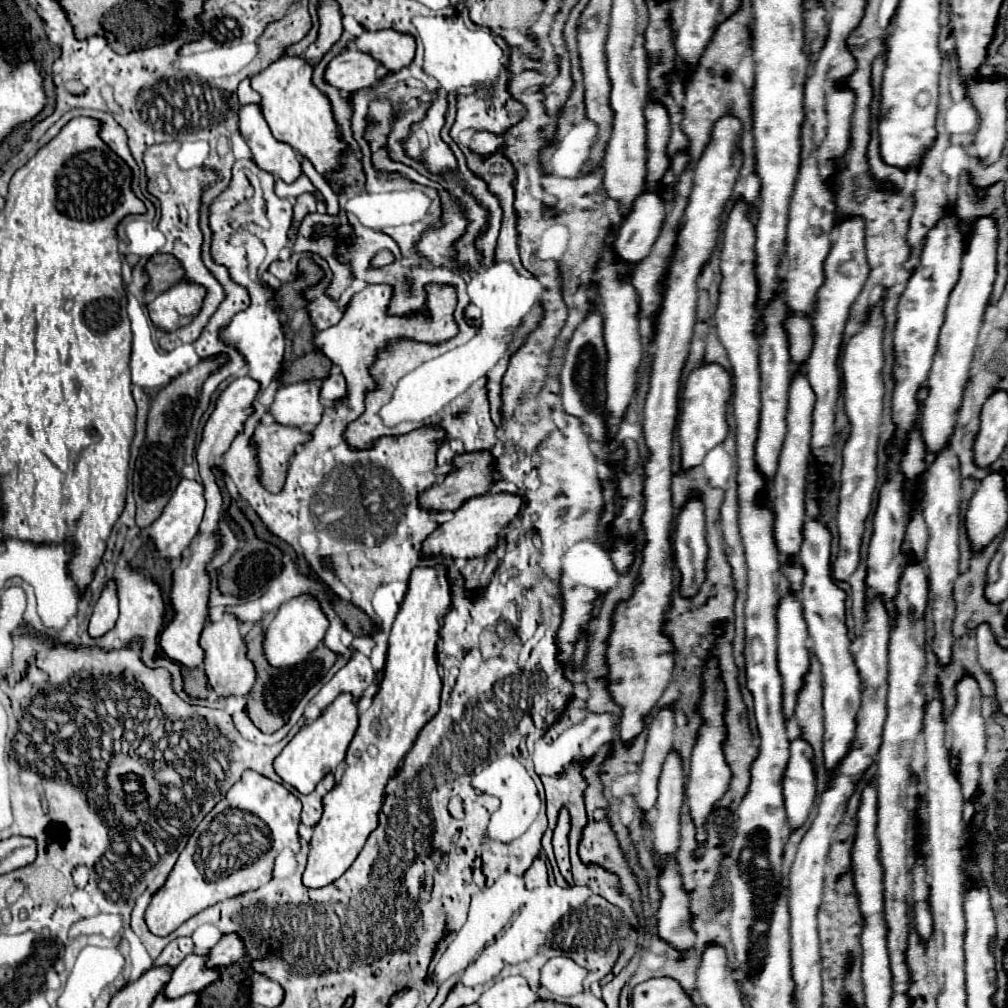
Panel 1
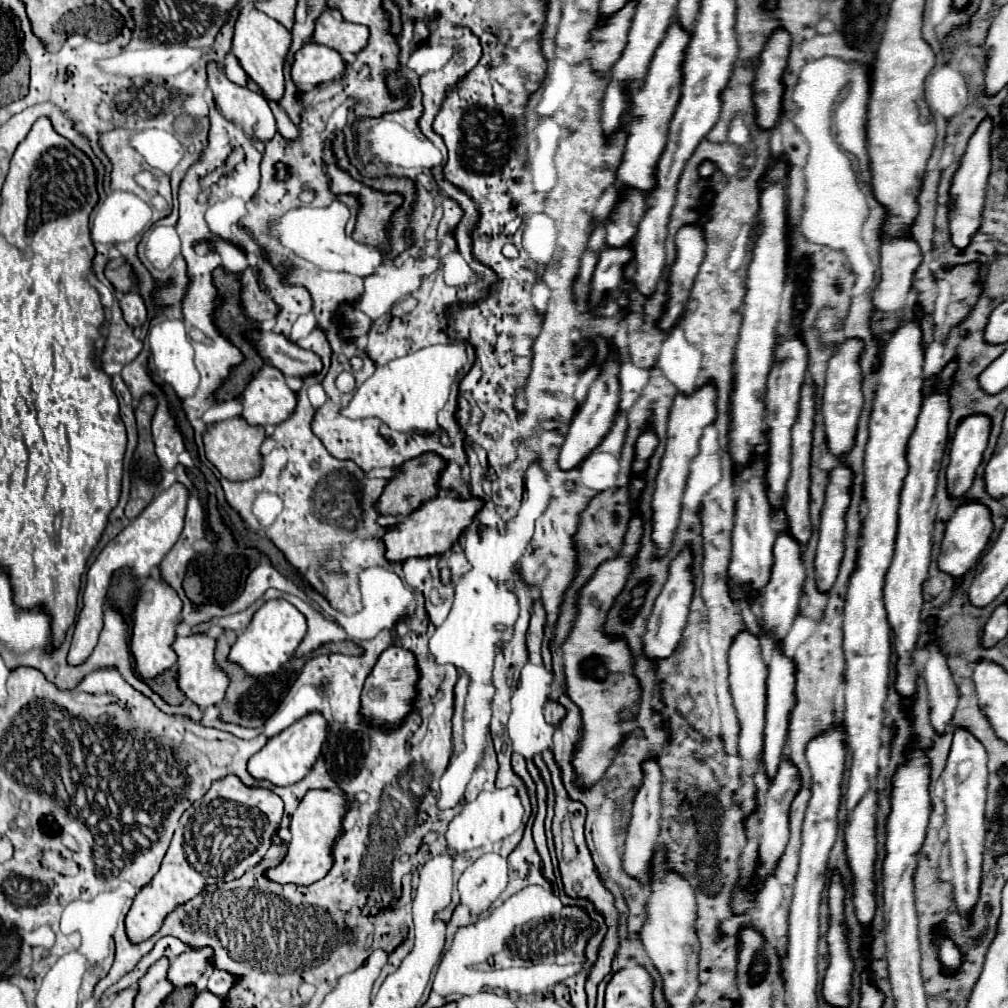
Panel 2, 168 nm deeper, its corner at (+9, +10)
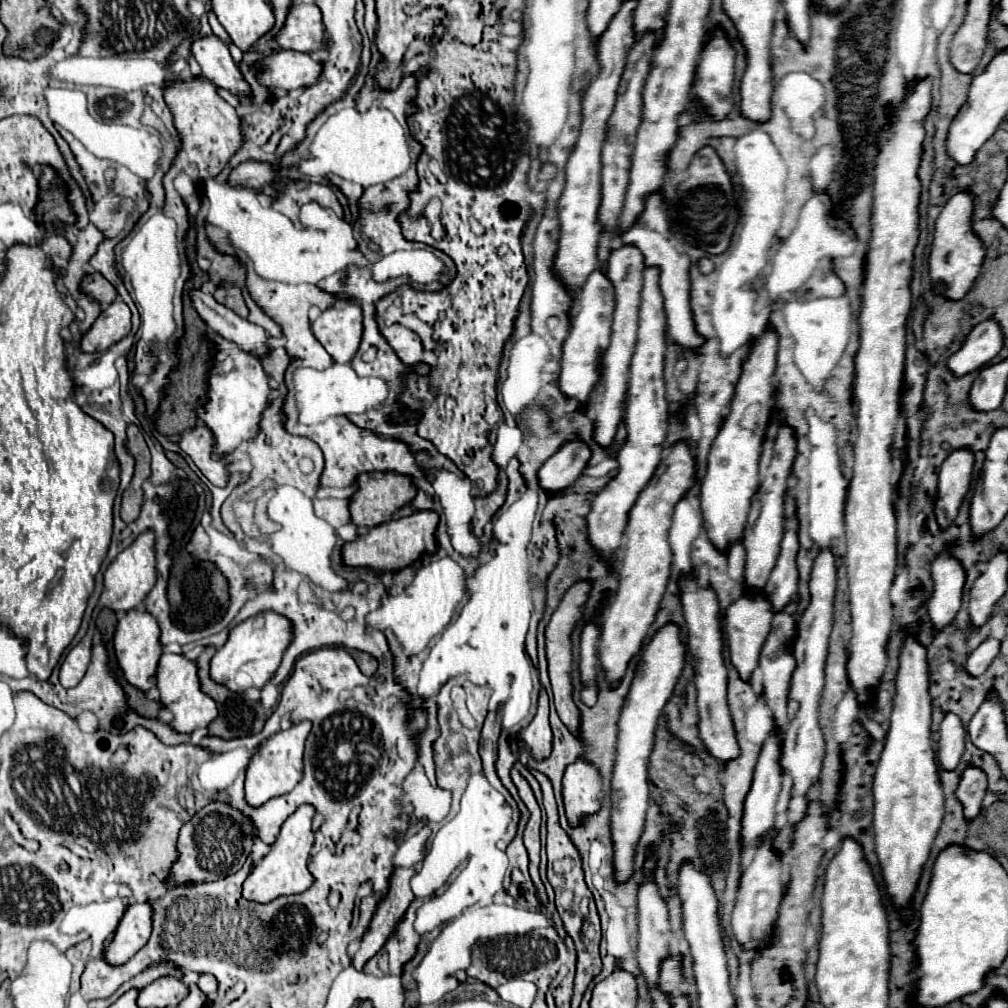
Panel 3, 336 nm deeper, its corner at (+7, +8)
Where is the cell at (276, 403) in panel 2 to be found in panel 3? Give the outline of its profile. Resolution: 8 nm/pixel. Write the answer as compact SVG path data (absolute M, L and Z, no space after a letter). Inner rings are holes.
M209 333L209 339L217 343L217 357L213 361L211 383L209 383L209 403L199 409L199 419L209 425L215 433L215 455L225 457L241 441L249 441L259 433L259 421L263 411L269 407L269 375L265 373L261 361L245 351L239 351L235 343L221 339L215 333Z

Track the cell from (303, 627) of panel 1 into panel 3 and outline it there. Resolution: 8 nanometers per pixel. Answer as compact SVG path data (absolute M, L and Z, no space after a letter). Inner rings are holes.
M275 611L259 613L231 629L227 643L221 649L217 649L215 657L211 659L211 677L217 683L223 683L225 687L229 687L231 691L243 693L247 687L239 683L239 677L247 675L251 679L251 685L259 689L277 671L283 659L283 653L287 651L291 641L293 641L293 623L285 615Z

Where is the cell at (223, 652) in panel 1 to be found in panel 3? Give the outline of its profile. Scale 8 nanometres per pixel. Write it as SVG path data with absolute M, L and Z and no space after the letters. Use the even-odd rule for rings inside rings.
M163 653L161 655L161 665L157 673L157 687L161 691L159 699L163 707L167 707L173 713L173 729L183 731L183 733L193 733L199 727L207 727L215 717L217 717L217 703L211 699L207 693L201 691L199 675L197 675L197 663L187 659L181 653Z

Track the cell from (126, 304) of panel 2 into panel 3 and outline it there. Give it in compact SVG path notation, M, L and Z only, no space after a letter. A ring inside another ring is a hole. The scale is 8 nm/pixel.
M121 299L103 309L91 331L83 337L81 349L87 353L105 351L131 333L131 309Z

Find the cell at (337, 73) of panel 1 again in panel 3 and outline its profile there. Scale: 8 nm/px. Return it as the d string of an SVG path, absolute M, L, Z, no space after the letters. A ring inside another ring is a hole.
M277 51L275 55L261 59L259 67L263 67L265 71L261 71L259 81L271 89L285 89L285 91L293 91L293 89L301 89L301 87L309 87L313 83L317 83L319 75L323 73L323 63L315 61L309 53L299 53L299 51Z

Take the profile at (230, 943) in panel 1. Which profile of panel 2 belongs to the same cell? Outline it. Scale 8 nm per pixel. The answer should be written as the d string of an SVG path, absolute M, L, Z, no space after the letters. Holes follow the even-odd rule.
M209 947L203 949L191 949L179 957L175 957L169 965L169 981L173 987L191 987L199 981L203 971L209 967L209 957L213 951Z

